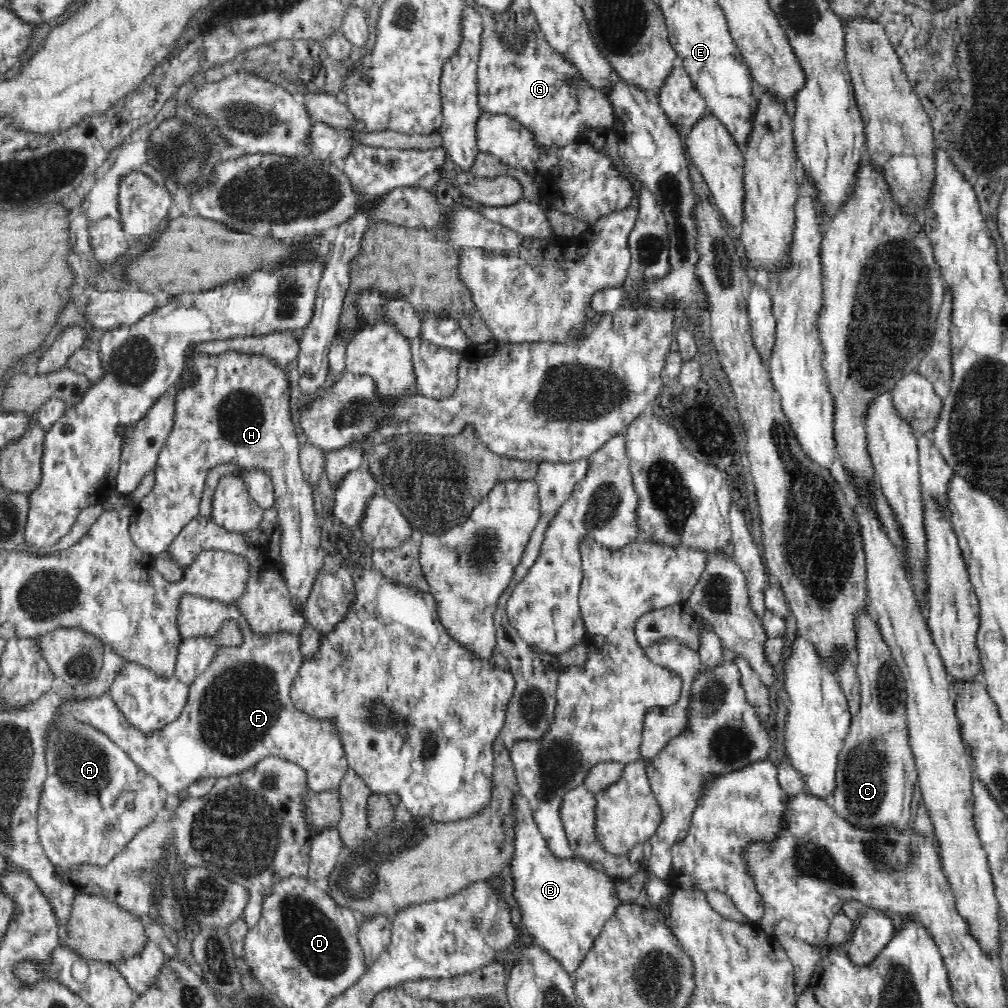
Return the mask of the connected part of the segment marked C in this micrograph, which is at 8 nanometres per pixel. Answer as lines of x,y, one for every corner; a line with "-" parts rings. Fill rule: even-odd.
868,611
858,618
857,631
858,646
854,658
861,684
861,706
858,714
852,717
850,732
837,756
833,810
858,826
882,826
882,823
894,823
895,826
904,828
908,826
912,816
910,815
912,796
918,779
917,767
909,743
906,681
900,666
892,658
889,646
882,638
876,619

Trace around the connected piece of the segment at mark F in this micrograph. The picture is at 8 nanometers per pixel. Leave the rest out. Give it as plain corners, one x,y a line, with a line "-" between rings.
186,593
181,596
177,604
176,628
182,641
190,638
214,638
224,622
233,620
241,632
241,643
230,652
235,663
225,670
211,670
207,668
196,677
189,686
186,704
180,716
169,722
161,729
146,733
135,727
124,717
118,709
116,701
109,693
98,698
74,702
64,706
64,712
72,718
92,725
96,730
108,735
130,758
134,765
142,770
143,774
153,777
162,786
170,797
188,789
200,778
214,777
226,778
232,774
242,774
252,766
256,766
264,757
280,757
289,762
298,764
307,775
307,786
314,793
331,788
340,788
342,776
348,772
347,756
340,744
340,739
329,722
316,721
308,717
293,705
291,699
291,686
293,678
297,675
304,656
300,652
298,634
254,634
247,625
246,620
239,614
233,605
221,605
219,601
198,597

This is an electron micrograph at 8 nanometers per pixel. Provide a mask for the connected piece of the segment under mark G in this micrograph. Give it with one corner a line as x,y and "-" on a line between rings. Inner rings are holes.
500,14
494,19
486,18
482,50
478,60
478,101
484,112
508,115
520,121
534,133
534,137
542,147
566,146
592,130
613,129
615,121
613,104
604,92
586,79
580,68
550,46
540,32
532,32
525,20
518,18
513,30
507,27
506,19
-
506,33
518,33
518,46
506,41

